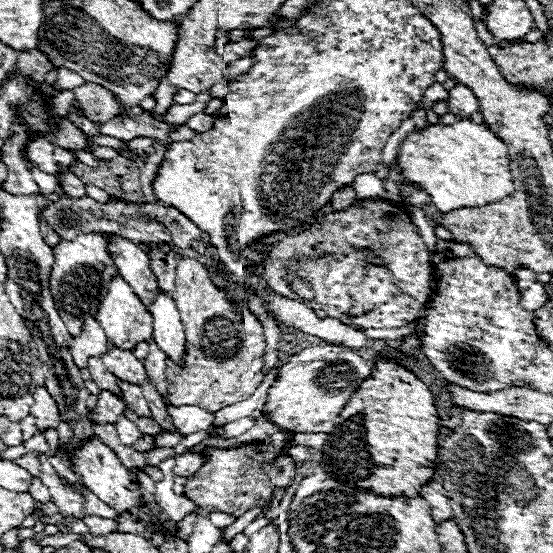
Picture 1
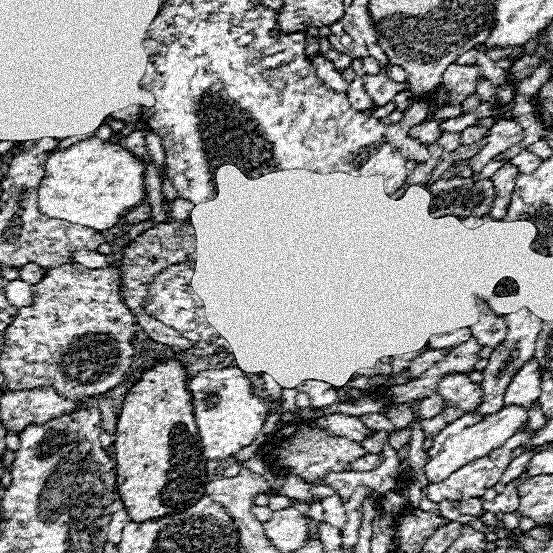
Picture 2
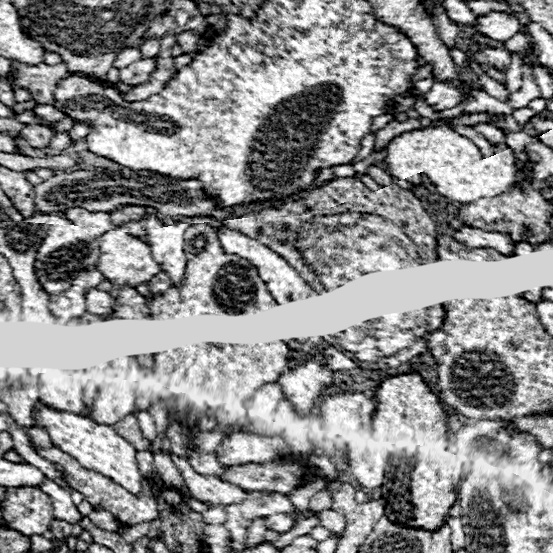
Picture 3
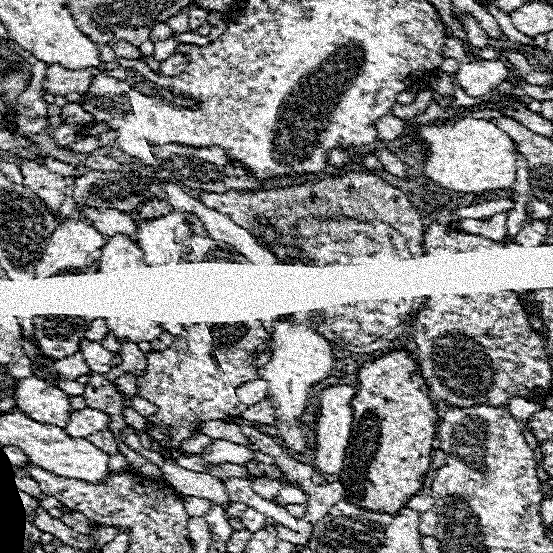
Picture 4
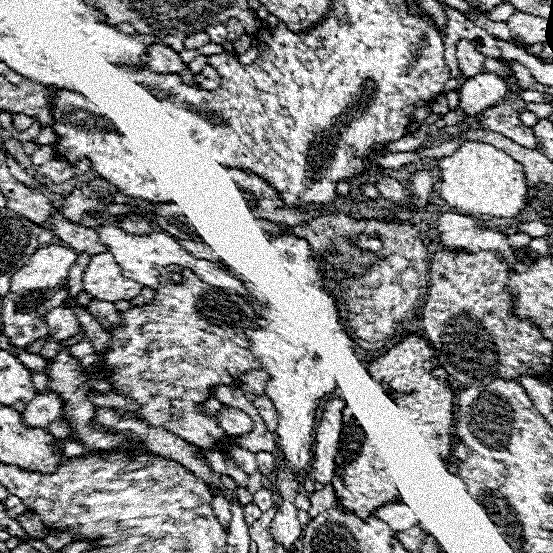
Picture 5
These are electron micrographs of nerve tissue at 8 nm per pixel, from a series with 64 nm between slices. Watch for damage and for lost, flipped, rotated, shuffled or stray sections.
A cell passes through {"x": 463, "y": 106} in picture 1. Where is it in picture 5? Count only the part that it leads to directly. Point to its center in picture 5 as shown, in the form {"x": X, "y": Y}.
{"x": 488, "y": 89}

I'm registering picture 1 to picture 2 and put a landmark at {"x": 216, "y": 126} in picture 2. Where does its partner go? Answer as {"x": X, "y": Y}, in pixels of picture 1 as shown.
{"x": 347, "y": 109}

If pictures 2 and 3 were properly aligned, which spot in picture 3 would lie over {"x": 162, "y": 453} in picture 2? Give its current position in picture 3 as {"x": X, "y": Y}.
{"x": 418, "y": 471}

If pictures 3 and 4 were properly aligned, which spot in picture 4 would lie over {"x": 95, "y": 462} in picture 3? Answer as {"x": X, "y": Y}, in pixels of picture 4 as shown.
{"x": 69, "y": 469}

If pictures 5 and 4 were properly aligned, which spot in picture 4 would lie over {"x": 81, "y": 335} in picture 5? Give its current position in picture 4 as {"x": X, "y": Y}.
{"x": 108, "y": 364}

